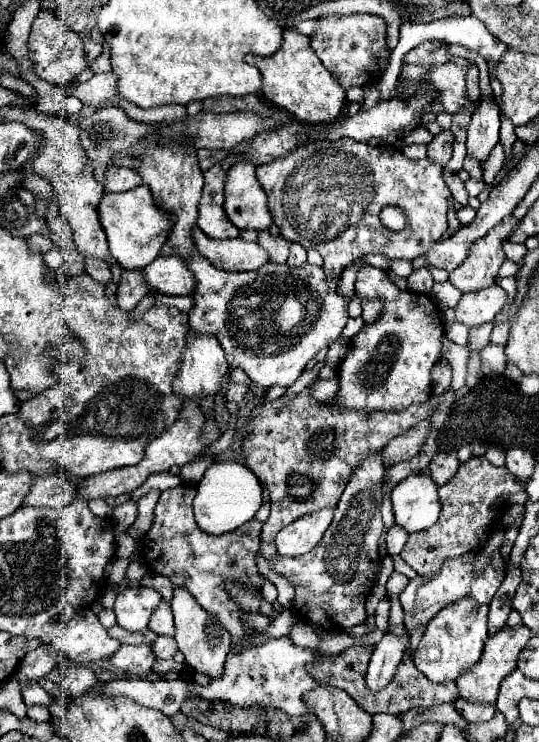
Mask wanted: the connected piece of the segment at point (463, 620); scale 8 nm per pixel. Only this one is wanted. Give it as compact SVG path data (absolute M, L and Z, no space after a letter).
M460 599L458 603L452 603L452 607L446 607L446 611L440 611L436 619L428 623L418 649L412 653L412 659L416 669L422 671L424 677L428 677L430 681L434 683L456 681L460 675L464 675L480 661L484 641L488 639L488 627L486 627L488 607L476 607L476 605L478 603Z

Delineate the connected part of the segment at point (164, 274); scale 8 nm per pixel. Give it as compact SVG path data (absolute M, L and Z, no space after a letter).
M156 257L146 269L144 279L150 289L170 297L192 297L196 279L182 257Z

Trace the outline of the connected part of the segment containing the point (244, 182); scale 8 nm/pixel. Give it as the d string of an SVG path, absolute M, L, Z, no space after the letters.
M240 161L228 169L224 209L230 223L240 231L266 231L272 225L272 217L266 207L266 193L262 191L250 161Z

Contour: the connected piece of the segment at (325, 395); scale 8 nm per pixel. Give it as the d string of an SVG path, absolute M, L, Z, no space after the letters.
M338 379L316 381L316 383L312 385L312 391L314 391L314 395L316 395L318 401L328 403L330 399L336 399L336 395L338 395L338 391L340 391L340 383L338 383Z

